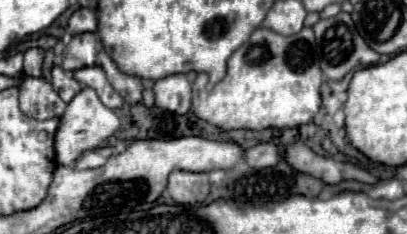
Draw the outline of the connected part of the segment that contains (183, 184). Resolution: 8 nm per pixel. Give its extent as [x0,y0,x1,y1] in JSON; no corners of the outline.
[168,171,210,205]

